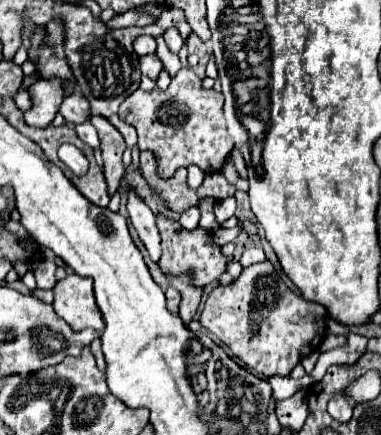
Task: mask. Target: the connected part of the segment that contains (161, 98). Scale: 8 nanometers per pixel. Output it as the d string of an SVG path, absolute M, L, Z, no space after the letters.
M182 68L170 82L168 90L136 90L122 106L120 116L138 132L138 148L152 150L160 162L160 174L172 176L178 166L196 164L204 174L220 172L230 156L234 142L228 134L222 114L222 94L204 90L202 78L192 68Z

